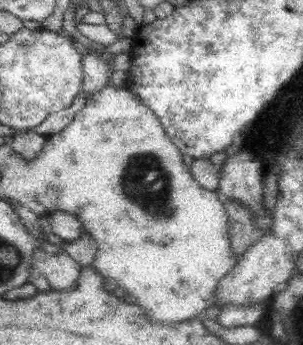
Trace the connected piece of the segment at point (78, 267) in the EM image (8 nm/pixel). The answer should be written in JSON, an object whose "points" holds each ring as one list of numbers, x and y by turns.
{"points":[[62,250,59,254,52,254,46,261,35,262,34,268,46,277,52,289,63,291,76,289,84,267]]}

